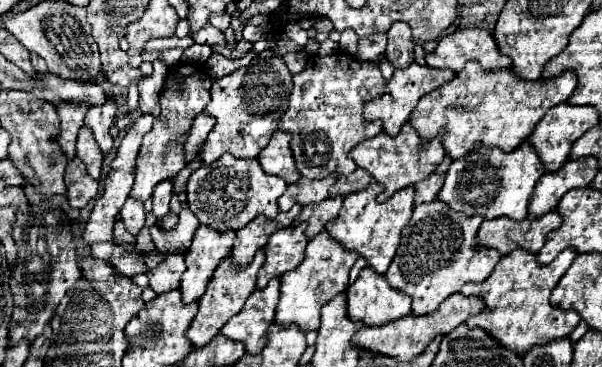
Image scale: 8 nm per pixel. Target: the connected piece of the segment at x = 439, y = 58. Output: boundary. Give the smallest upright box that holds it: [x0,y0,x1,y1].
[426,29,512,71]

